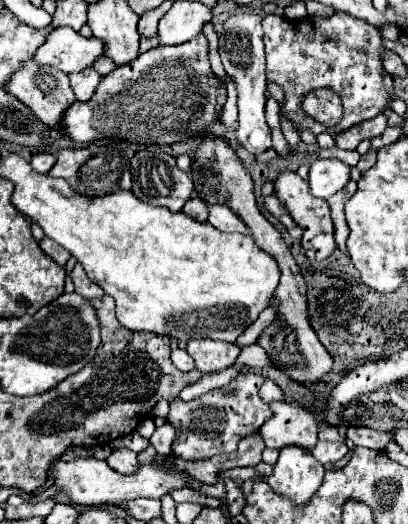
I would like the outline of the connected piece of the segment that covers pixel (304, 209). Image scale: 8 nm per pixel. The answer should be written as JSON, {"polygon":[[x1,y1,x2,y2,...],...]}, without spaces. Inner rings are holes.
{"polygon":[[281,172,275,180,273,180,273,194,277,194,277,198,285,204,285,208,289,210,291,218,295,220,295,224,303,230,301,236,301,246,305,250,305,256,311,262,319,262,325,260,333,254,335,250,335,238,333,238,333,222,331,222,331,214,329,214,329,204,325,200,317,200,311,192,309,192,309,184,299,178,295,172]]}

